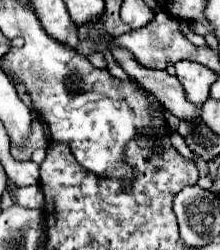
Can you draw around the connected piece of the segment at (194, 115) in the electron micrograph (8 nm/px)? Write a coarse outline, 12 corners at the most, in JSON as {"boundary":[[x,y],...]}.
{"boundary":[[124,50],[110,52],[130,78],[152,90],[176,118],[200,120],[176,76],[144,70]]}

